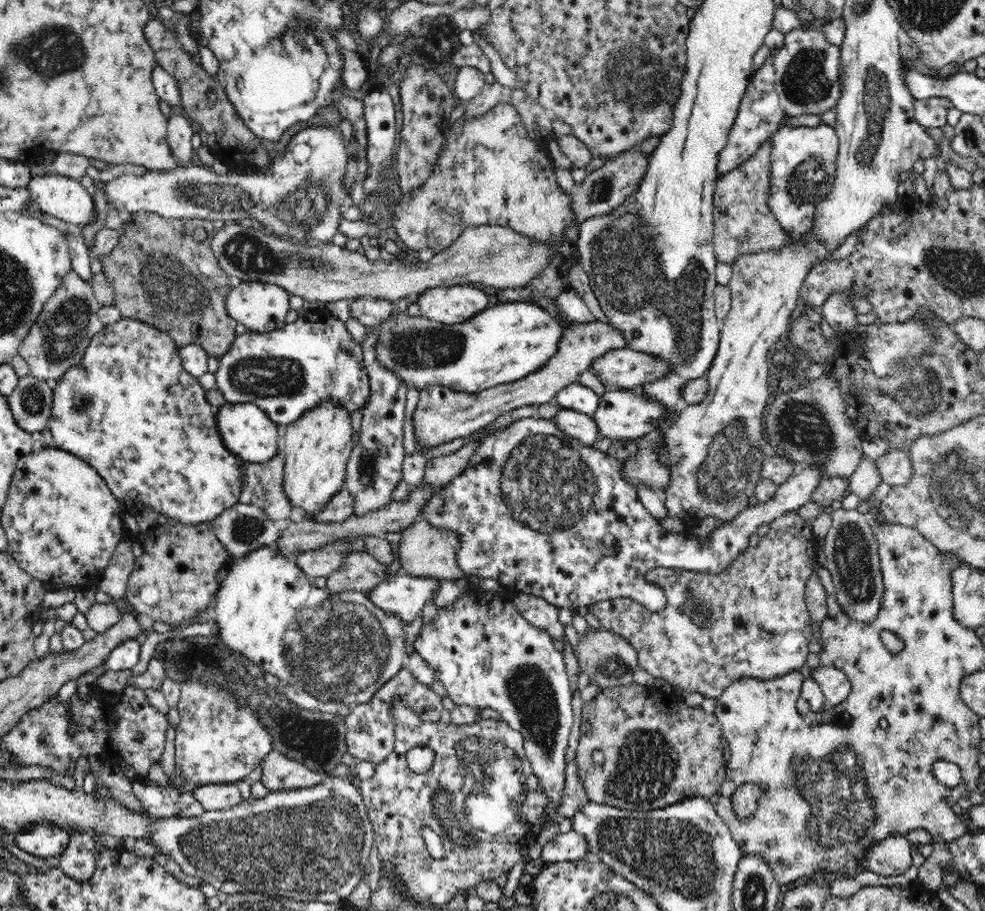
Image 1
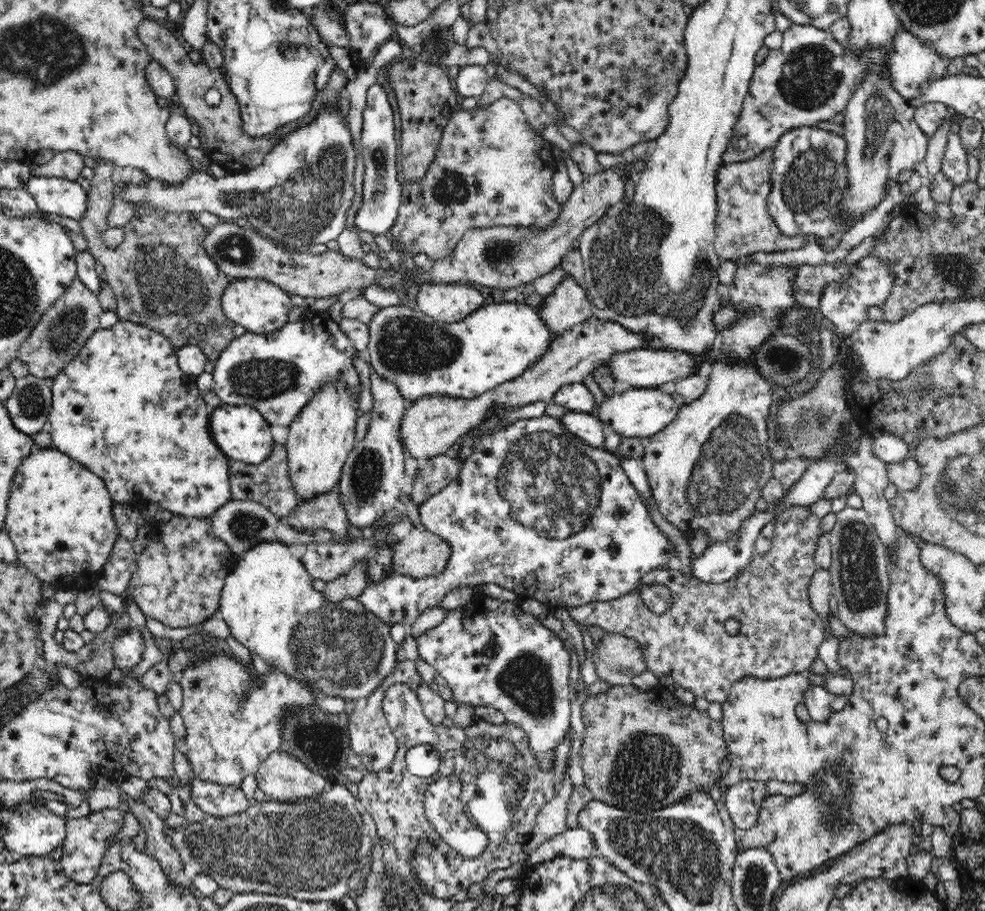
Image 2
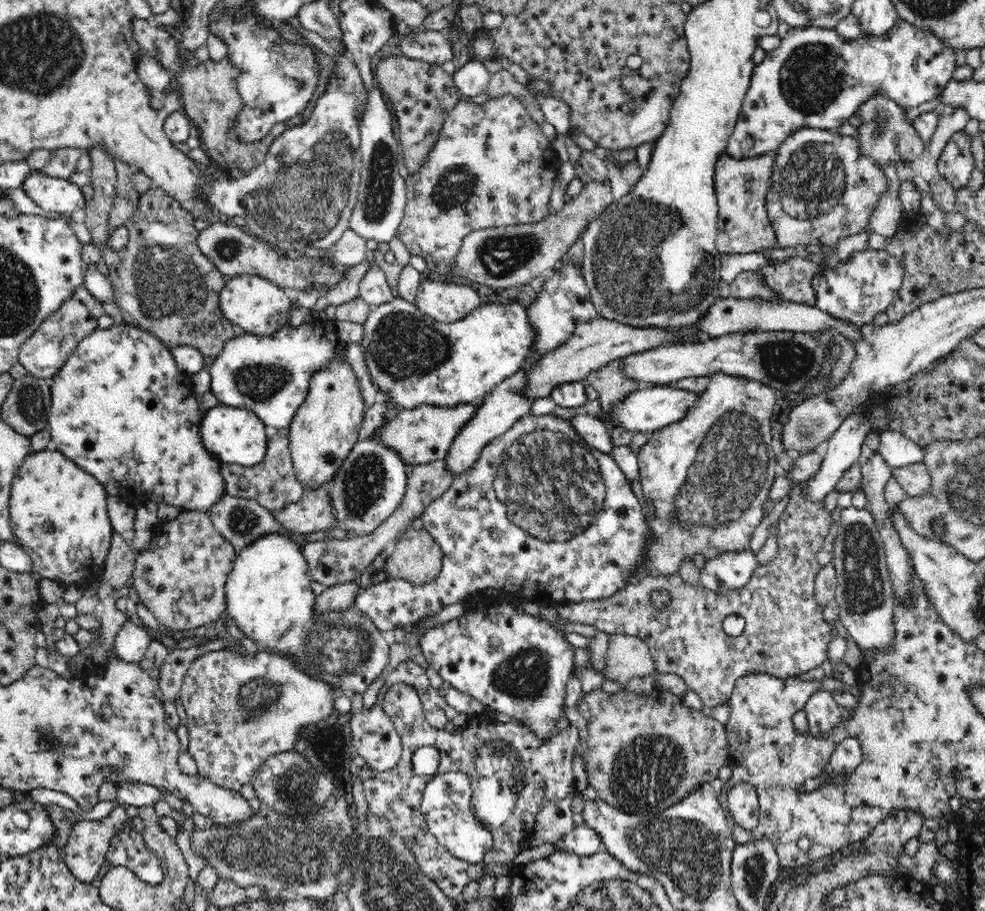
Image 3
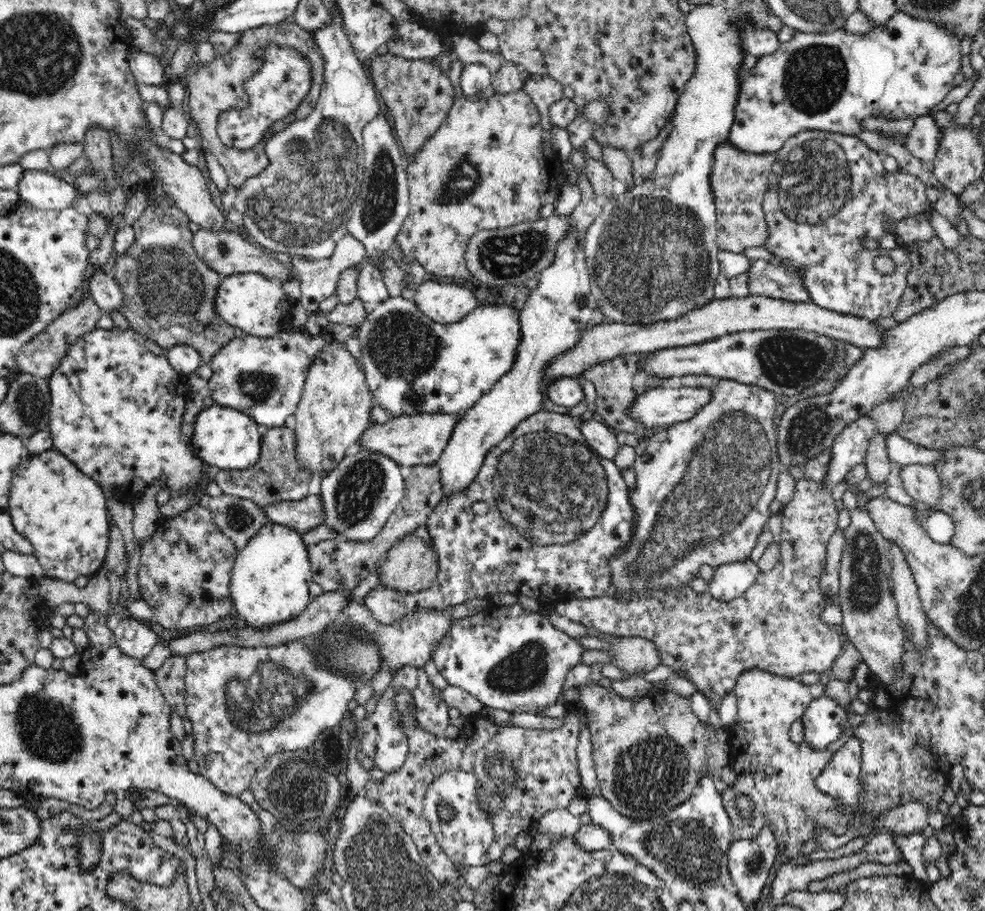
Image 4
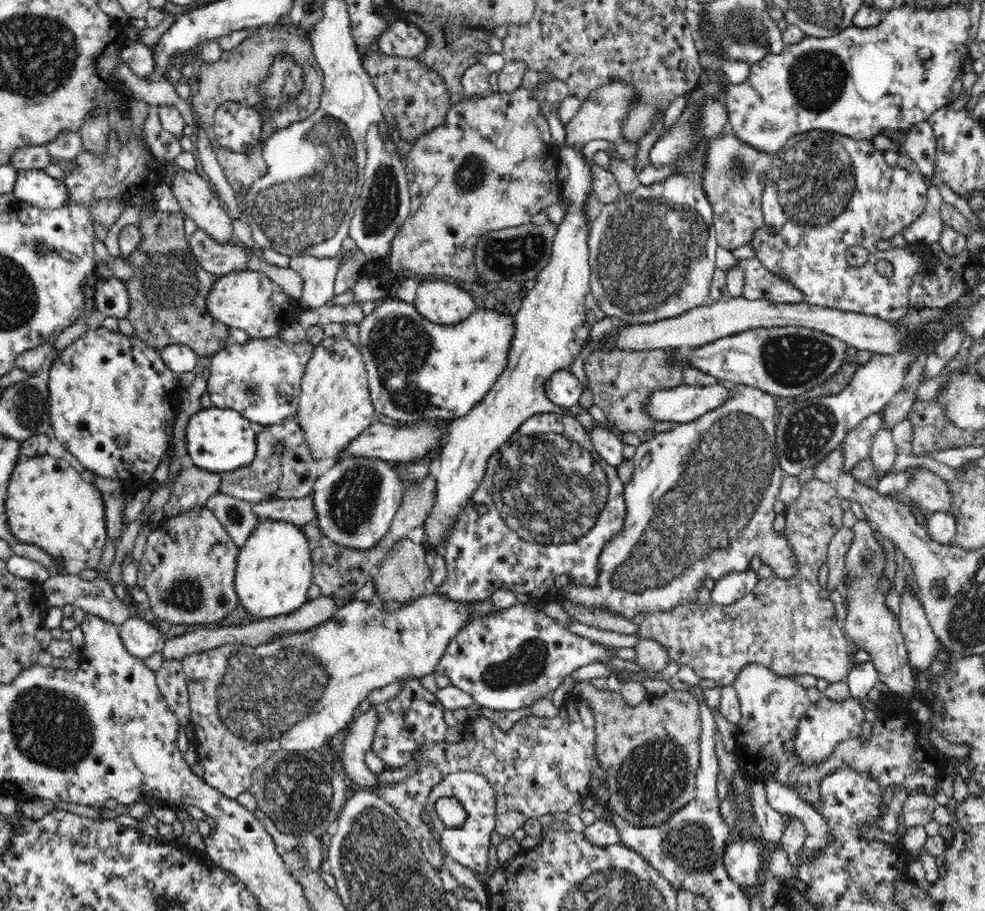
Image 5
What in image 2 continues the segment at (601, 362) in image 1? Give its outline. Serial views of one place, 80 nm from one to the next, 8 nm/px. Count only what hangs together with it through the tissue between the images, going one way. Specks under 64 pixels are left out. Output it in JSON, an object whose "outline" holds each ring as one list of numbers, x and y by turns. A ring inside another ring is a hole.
{"outline":[[644,348,612,354,605,364,617,382,626,382,626,384,630,384,637,389,656,388,667,382,678,381,679,379,697,375,699,372,695,368,697,361,696,356,692,357,690,353,670,351,670,349]]}

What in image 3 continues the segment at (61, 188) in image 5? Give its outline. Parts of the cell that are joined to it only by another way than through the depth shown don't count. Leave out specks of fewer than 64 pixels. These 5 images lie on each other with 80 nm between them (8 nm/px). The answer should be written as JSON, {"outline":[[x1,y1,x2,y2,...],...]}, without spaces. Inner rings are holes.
{"outline":[[32,171,21,188,34,202,48,212,71,214,85,206,82,189,68,179,48,176]]}

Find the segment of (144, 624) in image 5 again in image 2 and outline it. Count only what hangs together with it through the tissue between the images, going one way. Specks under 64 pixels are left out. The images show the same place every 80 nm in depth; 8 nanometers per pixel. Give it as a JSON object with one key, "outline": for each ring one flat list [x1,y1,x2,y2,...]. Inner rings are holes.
{"outline":[[128,629,122,636,118,635,113,639,114,666,131,669,142,660,144,649,144,638,140,630]]}

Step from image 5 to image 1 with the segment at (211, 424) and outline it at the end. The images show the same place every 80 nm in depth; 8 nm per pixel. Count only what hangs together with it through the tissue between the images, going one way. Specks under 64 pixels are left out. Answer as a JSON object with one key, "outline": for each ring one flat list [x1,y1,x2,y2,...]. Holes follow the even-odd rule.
{"outline":[[252,402,226,403,215,411,219,433,230,451,234,451,242,461,265,463,276,453,281,452,282,435,277,431,275,422],[279,433,279,435,278,435]]}

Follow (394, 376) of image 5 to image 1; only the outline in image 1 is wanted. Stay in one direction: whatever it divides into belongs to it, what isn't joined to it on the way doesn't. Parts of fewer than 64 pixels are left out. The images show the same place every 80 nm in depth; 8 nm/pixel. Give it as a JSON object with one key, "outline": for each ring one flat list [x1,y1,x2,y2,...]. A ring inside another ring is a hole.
{"outline":[[528,299,516,300,513,303,499,302,494,306,490,306,488,309,484,310,482,313,476,315,470,321,460,323,459,325,454,324,444,324,441,322,436,322,428,320,421,315,412,316,410,314,402,314,400,312,395,312,399,314,396,318,390,318,390,320,382,321,380,324,376,325,376,330,379,330,380,338,380,348,378,348,378,357,380,361,386,365,387,368,391,368,392,371,396,372,396,377,404,380,408,388,416,387,416,389,424,390,425,386,428,384,443,384,444,387,453,388,455,390,462,391,482,391,488,388,504,385,516,381,522,380,522,378,528,377,528,374,538,373,544,365,547,364,550,358,554,357,559,349,559,342,564,334,564,325,552,318,552,316,540,306,530,302]]}

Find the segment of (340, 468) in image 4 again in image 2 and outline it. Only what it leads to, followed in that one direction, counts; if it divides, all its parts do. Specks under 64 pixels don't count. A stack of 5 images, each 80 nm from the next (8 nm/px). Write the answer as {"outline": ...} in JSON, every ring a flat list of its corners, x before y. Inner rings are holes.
{"outline":[[371,367,372,404,371,423,363,440,358,441,350,451,344,463,340,480,336,486,341,503,346,511,348,523,364,531,368,531,382,515,386,515,396,502,400,500,402,486,404,486,404,446,402,441,403,416,406,412,406,401,400,394,398,387,392,382,384,381,376,375]]}

